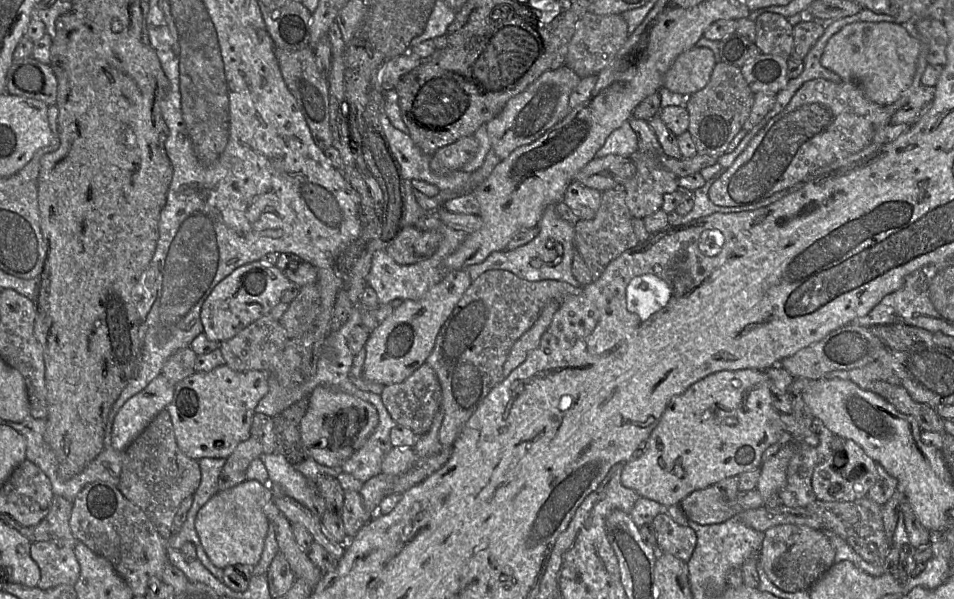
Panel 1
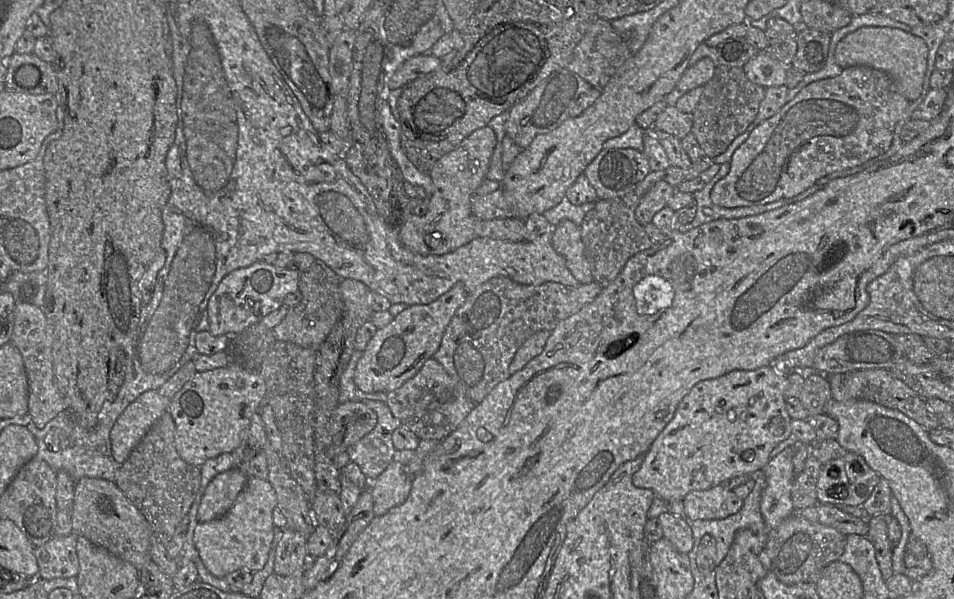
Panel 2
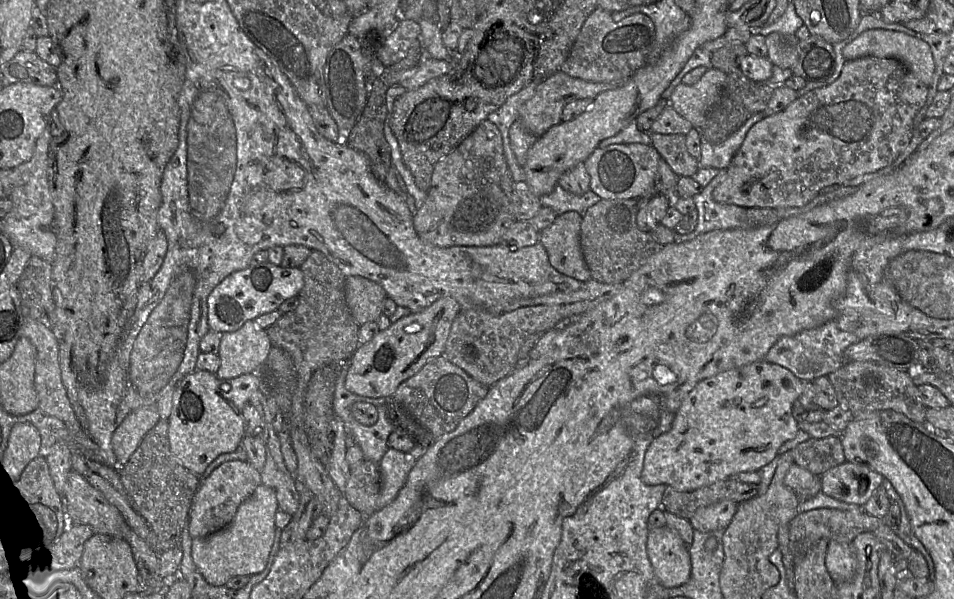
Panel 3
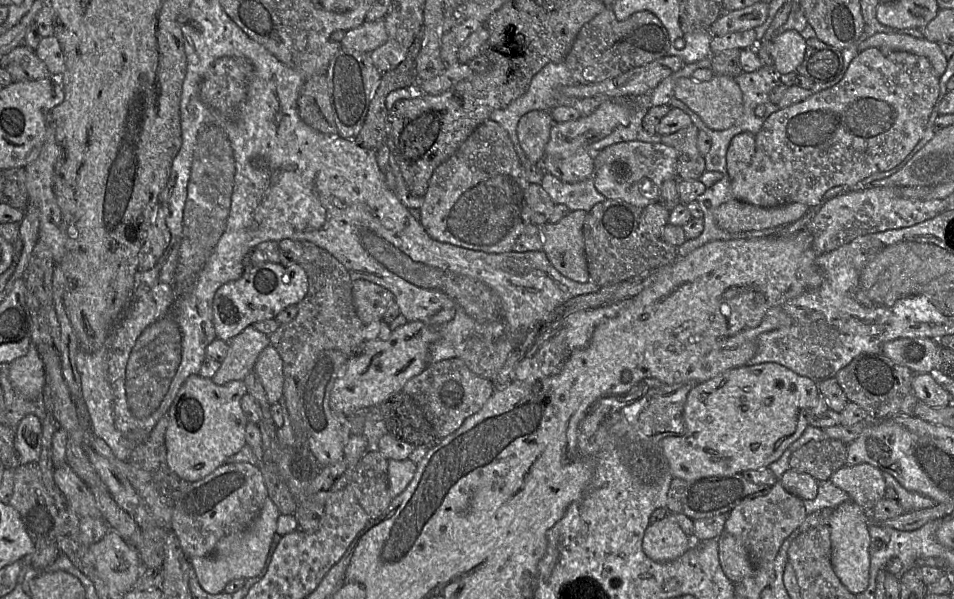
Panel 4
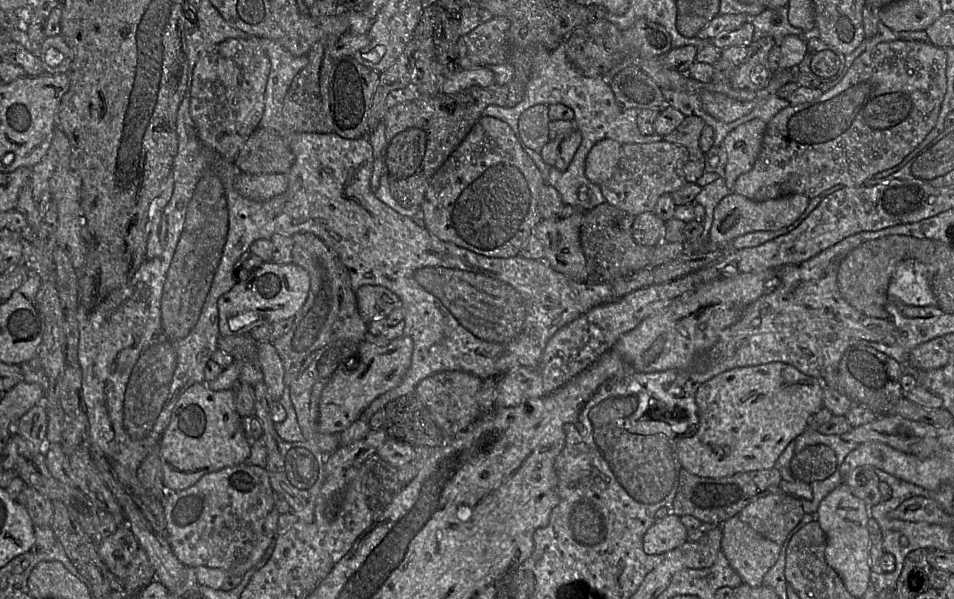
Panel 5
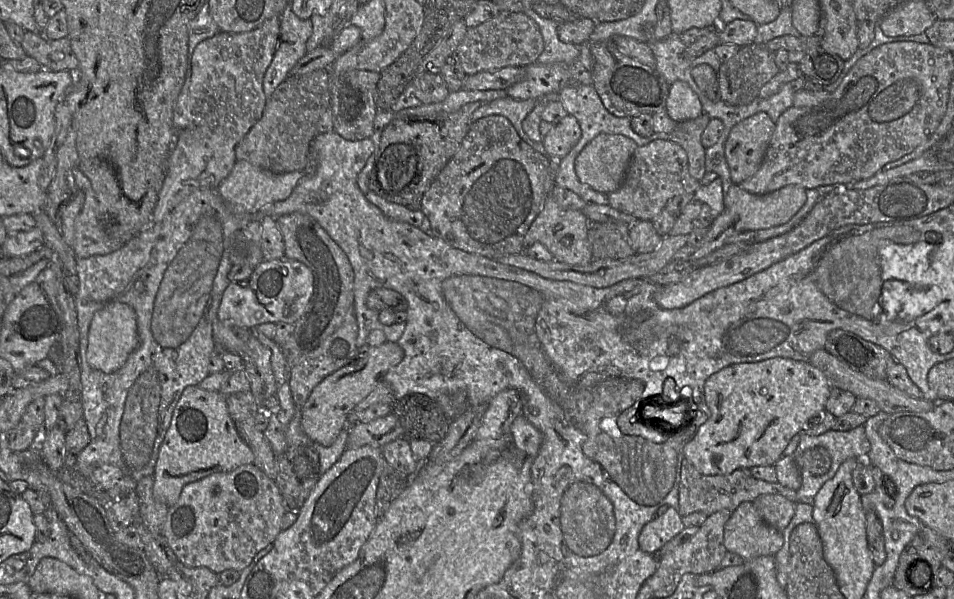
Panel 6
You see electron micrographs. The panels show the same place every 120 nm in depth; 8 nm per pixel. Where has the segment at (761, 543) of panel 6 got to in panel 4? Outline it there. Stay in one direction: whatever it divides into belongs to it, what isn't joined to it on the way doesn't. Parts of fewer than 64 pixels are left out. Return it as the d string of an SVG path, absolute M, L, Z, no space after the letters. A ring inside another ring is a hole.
M723 532L718 537L718 543L720 564L731 582L741 582L752 574L753 564L747 550L738 539Z

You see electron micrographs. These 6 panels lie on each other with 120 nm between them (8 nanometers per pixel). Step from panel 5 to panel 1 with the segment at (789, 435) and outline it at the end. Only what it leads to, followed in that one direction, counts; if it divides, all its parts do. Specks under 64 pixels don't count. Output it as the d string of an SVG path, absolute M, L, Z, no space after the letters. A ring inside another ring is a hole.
M752 369L718 371L693 383L682 394L674 396L670 400L657 426L651 432L647 441L642 446L642 449L635 457L624 464L621 474L621 482L625 487L637 492L641 498L644 497L655 500L666 507L680 504L680 502L693 491L705 489L725 478L739 476L744 472L749 472L760 468L764 451L779 441L782 438L783 433L784 429L780 418L780 413L772 404L771 385L765 371Z

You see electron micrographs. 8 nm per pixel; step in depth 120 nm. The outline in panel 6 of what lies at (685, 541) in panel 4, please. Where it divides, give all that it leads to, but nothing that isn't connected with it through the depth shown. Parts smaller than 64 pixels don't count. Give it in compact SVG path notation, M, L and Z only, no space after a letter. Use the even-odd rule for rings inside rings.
M669 507L664 515L645 524L638 537L639 547L643 552L656 554L684 528L680 514Z

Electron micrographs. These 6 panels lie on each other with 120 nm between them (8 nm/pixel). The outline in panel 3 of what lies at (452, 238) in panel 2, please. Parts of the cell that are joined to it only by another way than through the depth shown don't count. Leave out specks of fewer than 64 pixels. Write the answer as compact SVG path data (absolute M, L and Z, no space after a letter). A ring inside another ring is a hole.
M484 120L454 151L435 164L427 197L413 215L414 229L421 240L437 247L500 244L503 234L516 221L512 204L514 183L505 159L501 132L495 124Z

